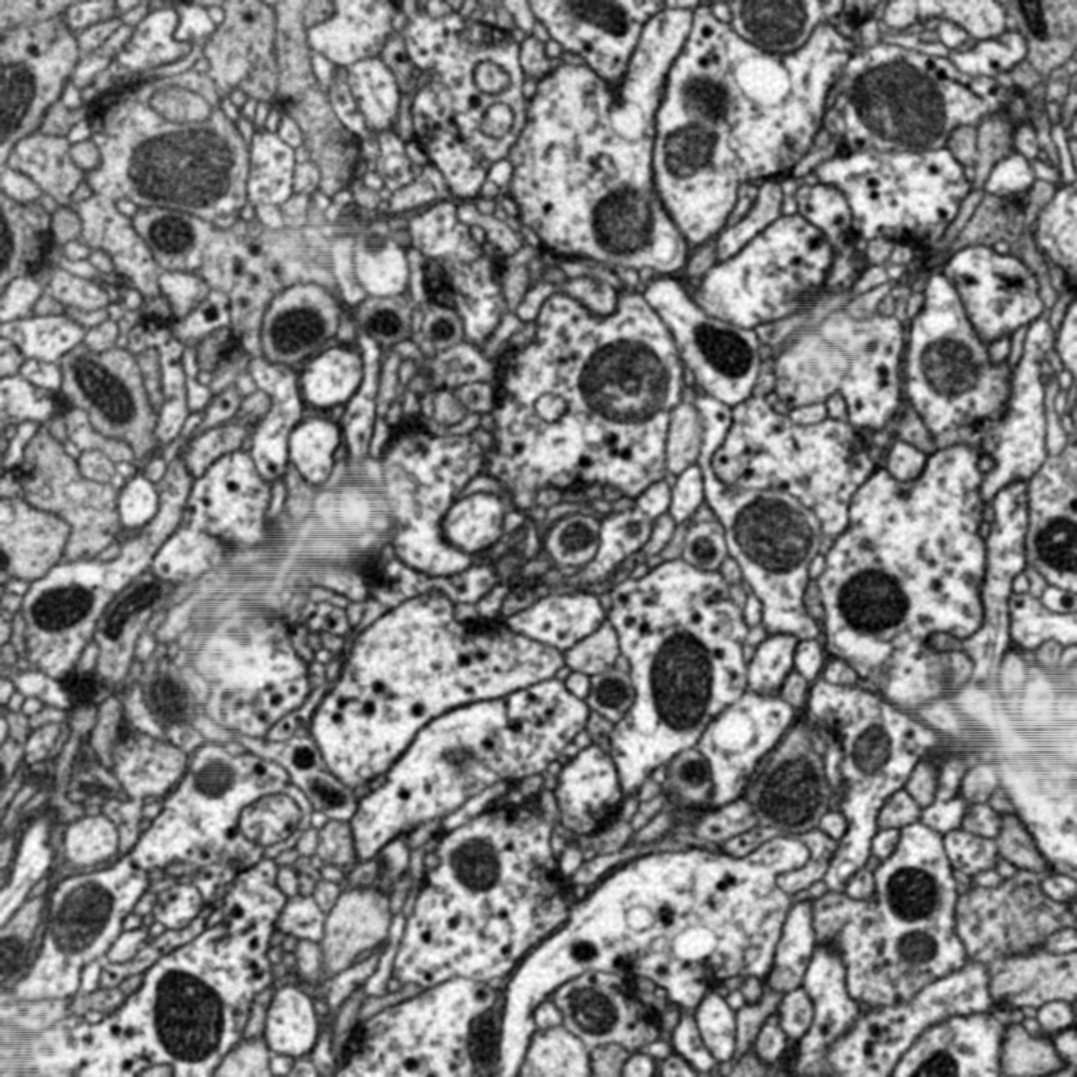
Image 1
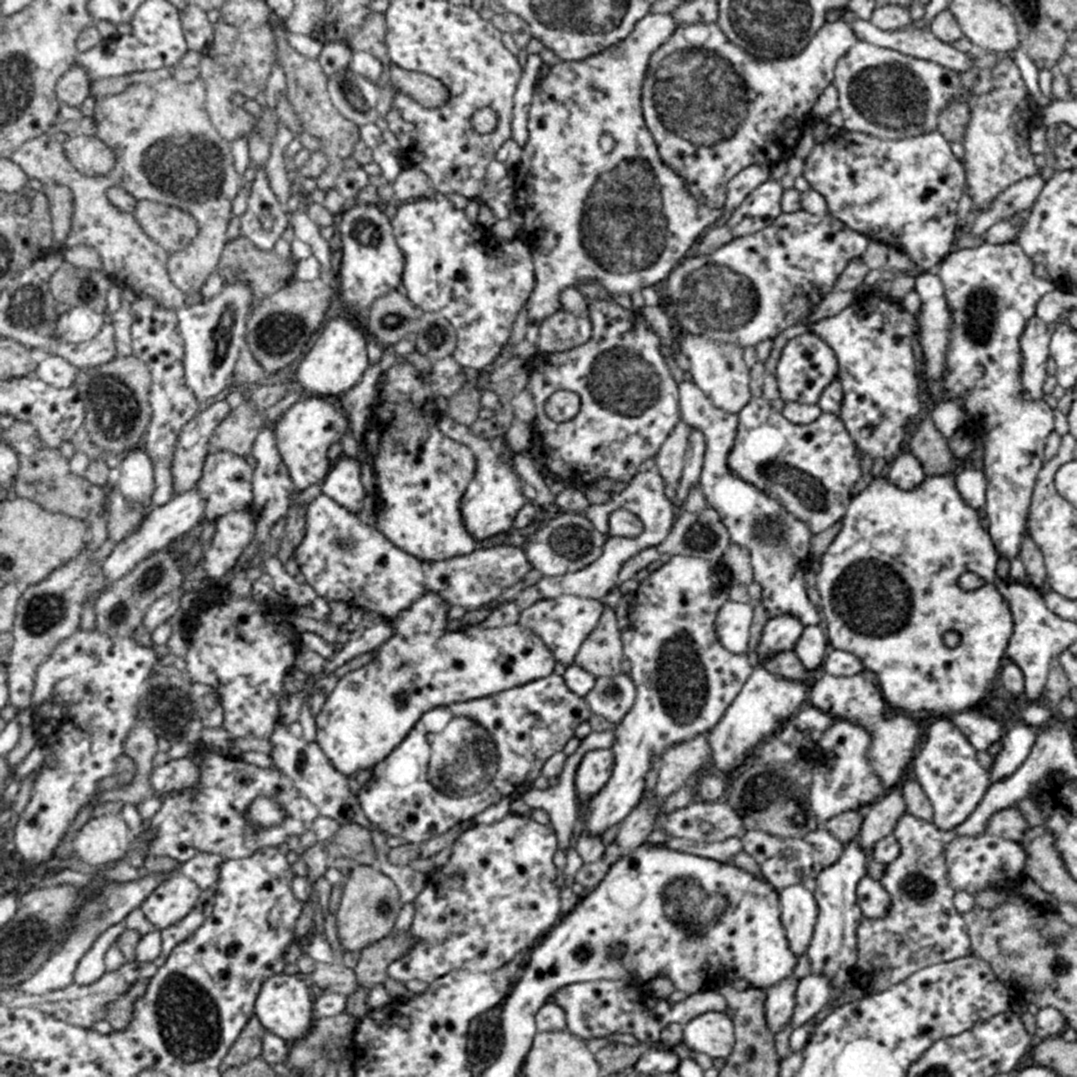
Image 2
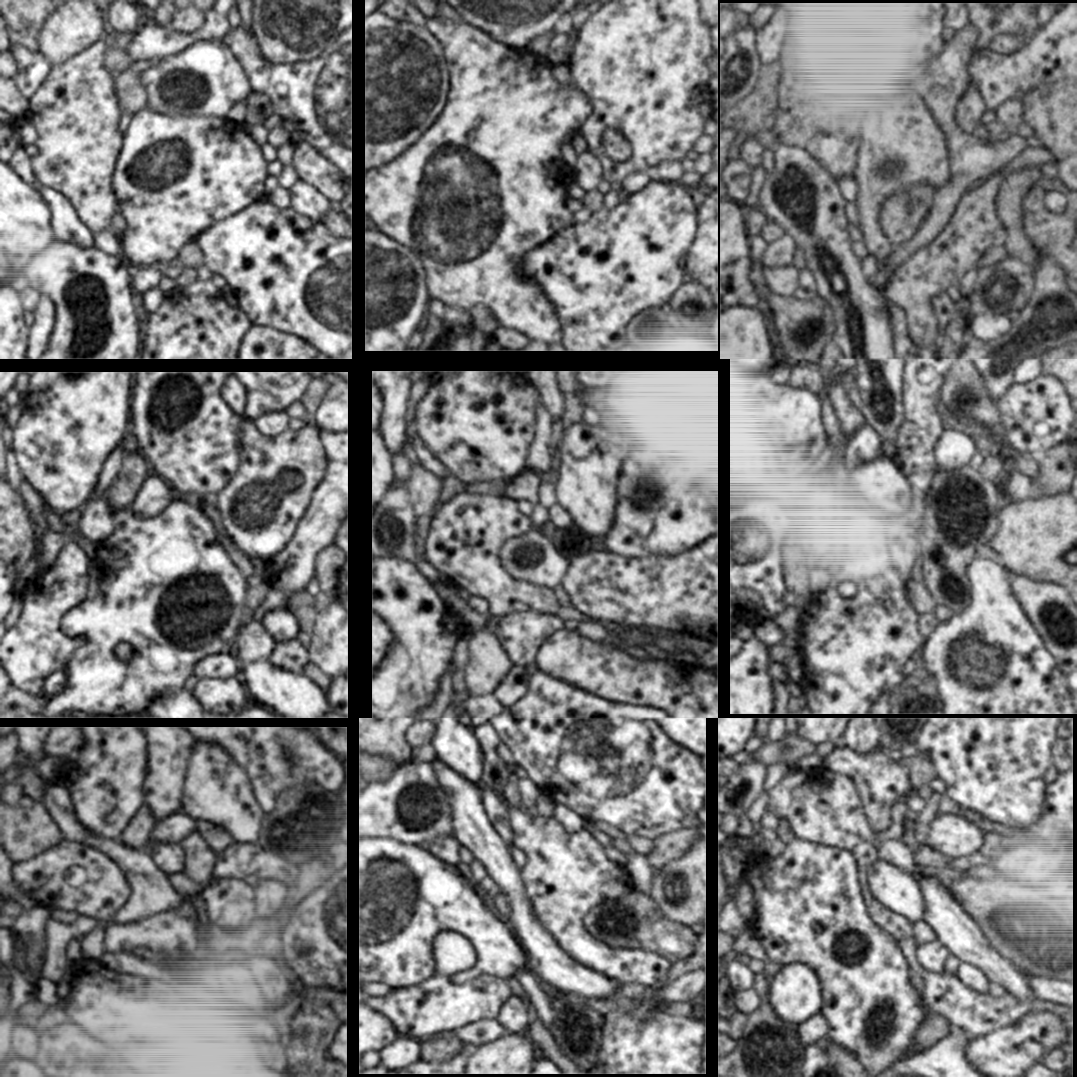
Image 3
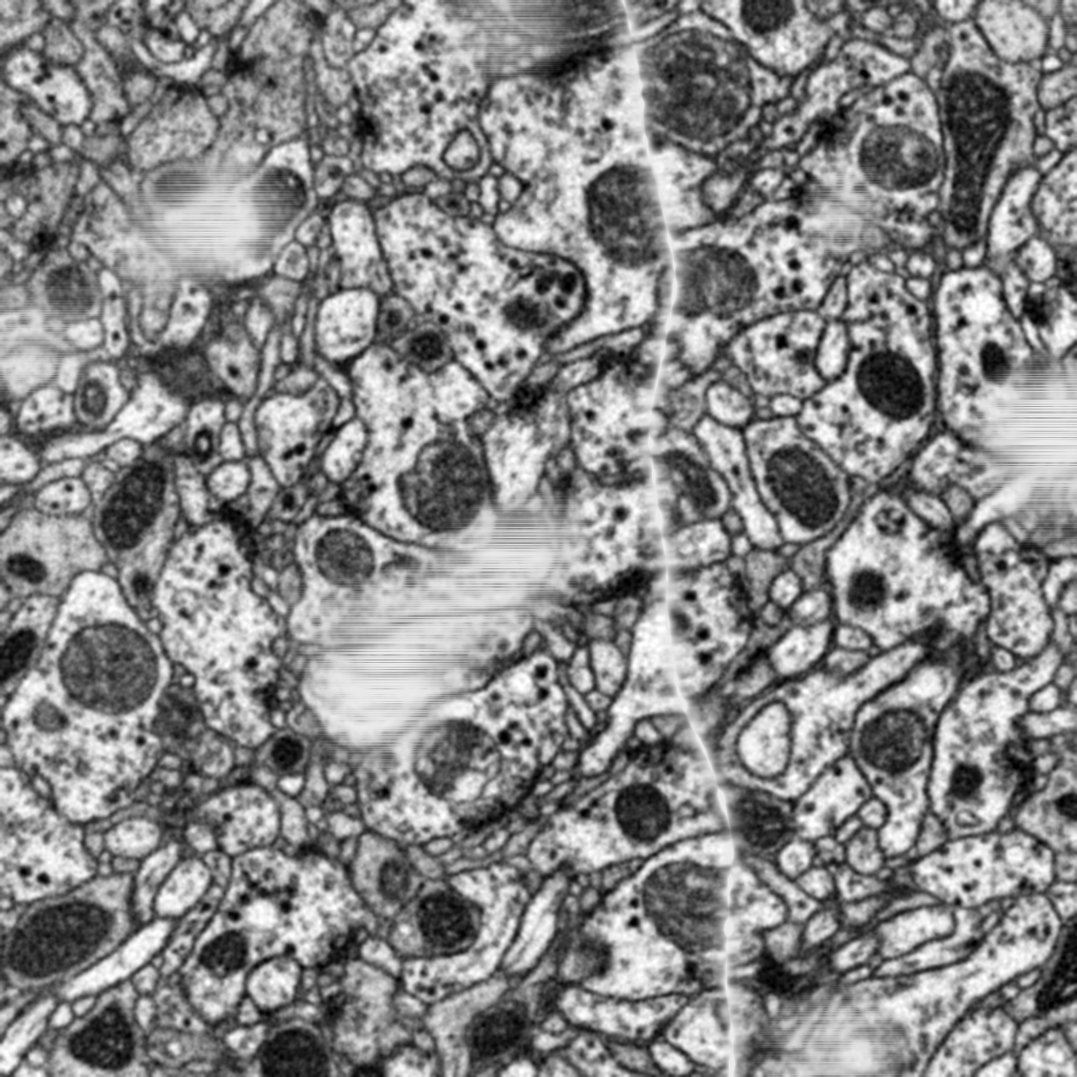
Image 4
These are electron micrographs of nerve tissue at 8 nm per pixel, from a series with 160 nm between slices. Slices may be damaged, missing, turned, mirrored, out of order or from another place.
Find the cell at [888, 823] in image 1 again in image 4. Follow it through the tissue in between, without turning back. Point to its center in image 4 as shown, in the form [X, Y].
[863, 853]

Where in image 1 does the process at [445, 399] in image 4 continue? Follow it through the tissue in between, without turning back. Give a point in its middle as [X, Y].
[423, 473]

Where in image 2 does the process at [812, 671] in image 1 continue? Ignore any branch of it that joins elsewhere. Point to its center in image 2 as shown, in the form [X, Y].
[811, 648]

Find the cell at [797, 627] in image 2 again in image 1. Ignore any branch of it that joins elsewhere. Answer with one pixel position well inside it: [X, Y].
[776, 658]

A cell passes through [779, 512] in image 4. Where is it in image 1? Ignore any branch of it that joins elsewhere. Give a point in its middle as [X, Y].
[823, 464]

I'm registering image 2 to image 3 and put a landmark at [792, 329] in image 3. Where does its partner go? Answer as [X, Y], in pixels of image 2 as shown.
[285, 326]

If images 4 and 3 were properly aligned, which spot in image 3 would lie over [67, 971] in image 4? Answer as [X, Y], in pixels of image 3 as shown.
[1006, 964]

